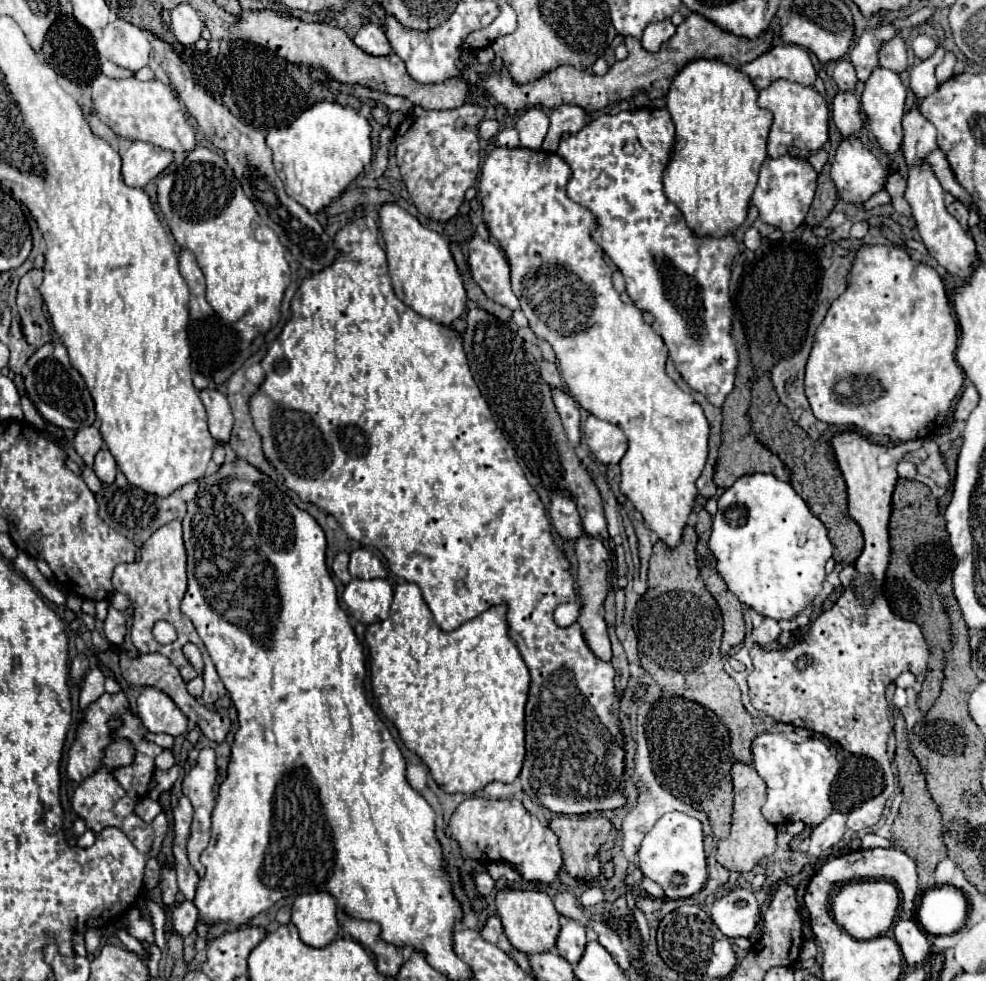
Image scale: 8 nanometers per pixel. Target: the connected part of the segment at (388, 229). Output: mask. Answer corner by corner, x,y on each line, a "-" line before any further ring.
393,202
383,204
379,220
395,296
419,316
437,324
449,326
453,320
461,318
467,312
467,292
447,240
441,234
421,226
415,216

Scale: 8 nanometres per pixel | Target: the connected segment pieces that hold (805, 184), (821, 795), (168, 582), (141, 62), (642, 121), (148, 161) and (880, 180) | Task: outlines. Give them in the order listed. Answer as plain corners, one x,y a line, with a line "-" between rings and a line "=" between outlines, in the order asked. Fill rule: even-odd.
791,154
779,158
767,156
761,166
759,182
753,192
751,204
759,210
759,220
763,224
769,224
781,232
793,232
803,224
803,218
815,196
815,188
817,188
817,172
805,158
=
759,734
751,744
751,752
753,768
767,784
767,802
761,812
769,824
781,826
801,820
807,826
817,826
833,812
829,792
839,772
839,762
819,738
791,742
781,734
=
173,520
165,526
161,526
143,546
141,546
141,560
139,562
133,562
133,564
119,564
113,572
113,586
117,592
129,596
133,608
135,608
135,616
133,616
133,626
131,626
131,640
135,644
135,648
141,652
141,654
149,654
149,652
159,652
163,656
167,656
171,660
171,664
181,672
183,680
193,680
199,676
199,672
191,666
191,662
185,658
183,654
183,646
187,642
195,644
199,648
199,652
203,654
203,662
205,662
205,668
203,668
203,682
205,682
205,690
203,690
203,702
205,704
213,704
217,702
219,698
223,698
227,694
223,682
219,680
217,676
217,670
197,634
197,630
193,628
191,620
181,614
179,606
181,606
181,600
187,592
187,574
185,574
185,566
187,566
187,552
185,552
185,546
183,546
183,532
181,532
181,522
179,520
-
159,620
165,620
169,624
175,626
177,630
177,640
173,644
167,644
167,646
161,646
157,644
157,640
153,638
153,626
155,622
=
117,18
103,28
103,36
95,42
95,48
101,58
135,72
147,66
151,44
143,30
=
667,108
635,110
619,112
615,116
599,116
577,134
571,134
567,140
559,140
557,154
573,170
567,184
567,196
595,214
599,228
593,232
593,240
623,272
627,294
633,304
655,316
653,330
663,338
677,372
695,392
701,392
711,404
721,406
733,390
737,368
737,350
731,336
733,306
729,281
731,262
739,248
733,234
725,234
721,238
697,236
683,224
677,206
663,194
663,172
673,154
675,142
675,126
-
627,144
633,144
631,154
623,152
=
133,142
123,154
123,180
129,186
145,186
173,162
173,152
149,142
=
847,136
841,140
841,144
835,152
833,166
831,166
831,180
837,188
839,200
843,200
847,204
863,204
873,194
877,194
879,190
885,188
885,172
883,172
879,160
857,136

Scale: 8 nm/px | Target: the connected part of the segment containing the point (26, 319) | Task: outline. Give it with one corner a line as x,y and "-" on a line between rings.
29,270
21,282
17,292
17,306
21,316
21,328
27,342
33,348
41,348
43,344
51,342
51,326
43,314
43,298
39,286
43,282
41,270

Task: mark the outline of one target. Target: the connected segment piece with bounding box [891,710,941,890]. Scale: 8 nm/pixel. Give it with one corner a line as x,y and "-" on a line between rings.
893,710
895,718
895,738
897,738
897,752
895,752
895,764
899,770
899,784
903,790
903,802
899,808
899,816
895,818
891,826
891,848
897,848
905,852
909,858
915,860
917,864
917,874
919,874
919,888
927,890
933,886
933,872
935,866
941,860
941,814
931,800
931,794
927,790
925,778
921,774
917,758
909,750
907,742
907,732
905,732
905,720
899,710

